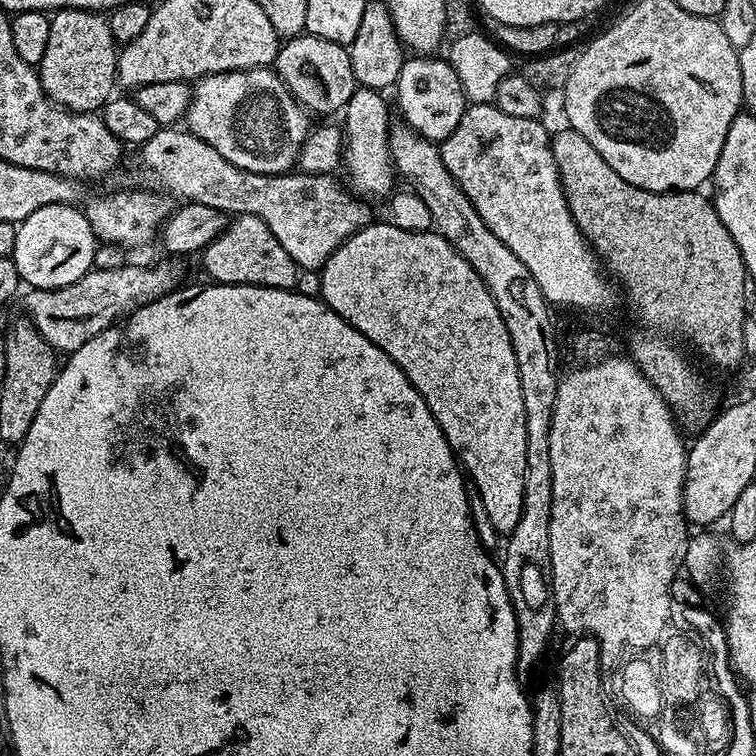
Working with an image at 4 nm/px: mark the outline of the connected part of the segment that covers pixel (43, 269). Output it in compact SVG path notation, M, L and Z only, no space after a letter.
M55 204L42 206L42 210L34 210L30 218L20 221L11 257L29 289L61 288L92 271L97 263L96 248L98 241L87 215L71 204Z

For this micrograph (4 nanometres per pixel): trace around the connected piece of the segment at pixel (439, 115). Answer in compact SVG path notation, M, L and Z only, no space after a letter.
M416 54L405 59L394 85L394 93L400 103L400 112L404 115L401 116L403 123L409 124L422 138L443 142L454 134L470 103L462 90L462 82L458 82L458 74L454 74L454 66L447 59L436 58L432 54Z

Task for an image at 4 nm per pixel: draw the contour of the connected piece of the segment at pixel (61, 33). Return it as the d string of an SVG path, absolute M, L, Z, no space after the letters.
M62 8L51 13L50 38L38 65L42 90L53 104L70 112L99 113L117 91L117 59L118 45L110 34L107 15Z

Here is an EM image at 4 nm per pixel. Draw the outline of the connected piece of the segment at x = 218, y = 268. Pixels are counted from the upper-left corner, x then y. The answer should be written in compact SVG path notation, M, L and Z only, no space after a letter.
M238 216L227 228L204 248L202 253L207 279L217 284L253 284L263 288L295 289L298 269L295 262L282 250L282 242L270 234L270 226L262 218Z

